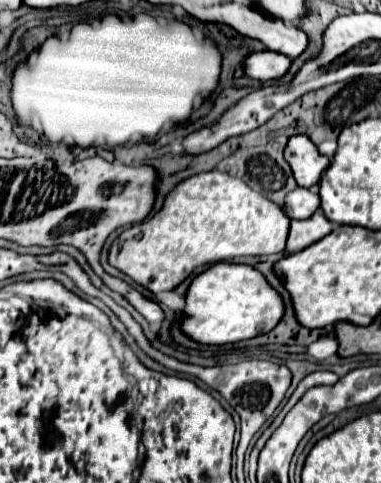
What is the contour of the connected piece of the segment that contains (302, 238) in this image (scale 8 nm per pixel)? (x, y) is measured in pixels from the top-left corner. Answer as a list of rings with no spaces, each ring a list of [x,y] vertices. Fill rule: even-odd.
[[[315,211],[309,219],[291,221],[291,231],[287,239],[287,253],[303,251],[305,247],[317,243],[325,235],[333,231],[333,223],[325,217],[325,213]]]

